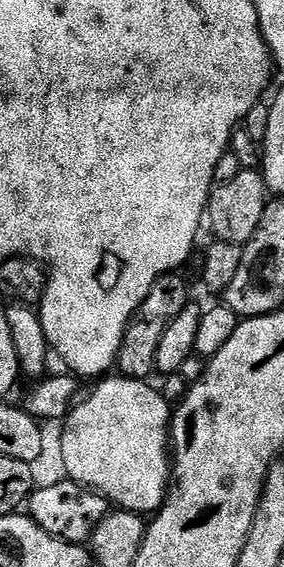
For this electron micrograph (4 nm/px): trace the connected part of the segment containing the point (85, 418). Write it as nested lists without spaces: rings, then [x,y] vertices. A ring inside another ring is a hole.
[[[121,375],[99,380],[98,386],[66,414],[62,429],[65,476],[101,493],[111,506],[139,515],[150,515],[161,508],[172,477],[168,456],[172,405],[146,384],[150,383]]]

